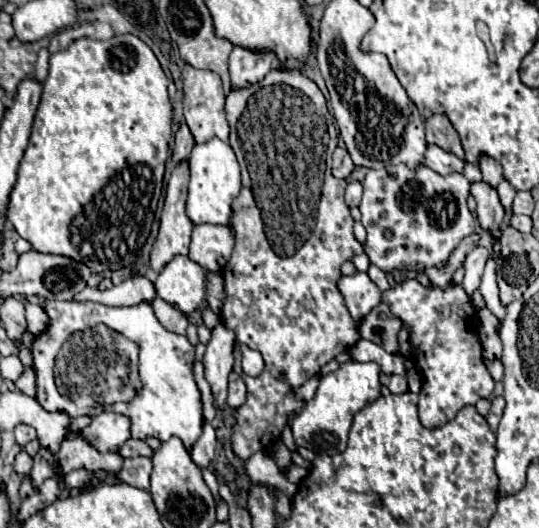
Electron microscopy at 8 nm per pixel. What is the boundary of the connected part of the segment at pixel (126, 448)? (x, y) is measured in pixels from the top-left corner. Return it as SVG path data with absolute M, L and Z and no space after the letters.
M129 439L129 441L123 445L123 451L119 451L119 455L123 455L123 457L137 457L137 455L151 457L151 455L153 455L153 449L151 449L145 441Z

